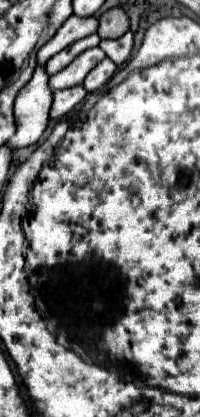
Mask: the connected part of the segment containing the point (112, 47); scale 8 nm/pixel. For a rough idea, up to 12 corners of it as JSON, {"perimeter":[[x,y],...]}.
{"perimeter":[[134,34],[102,40],[100,48],[116,66],[130,58]]}

